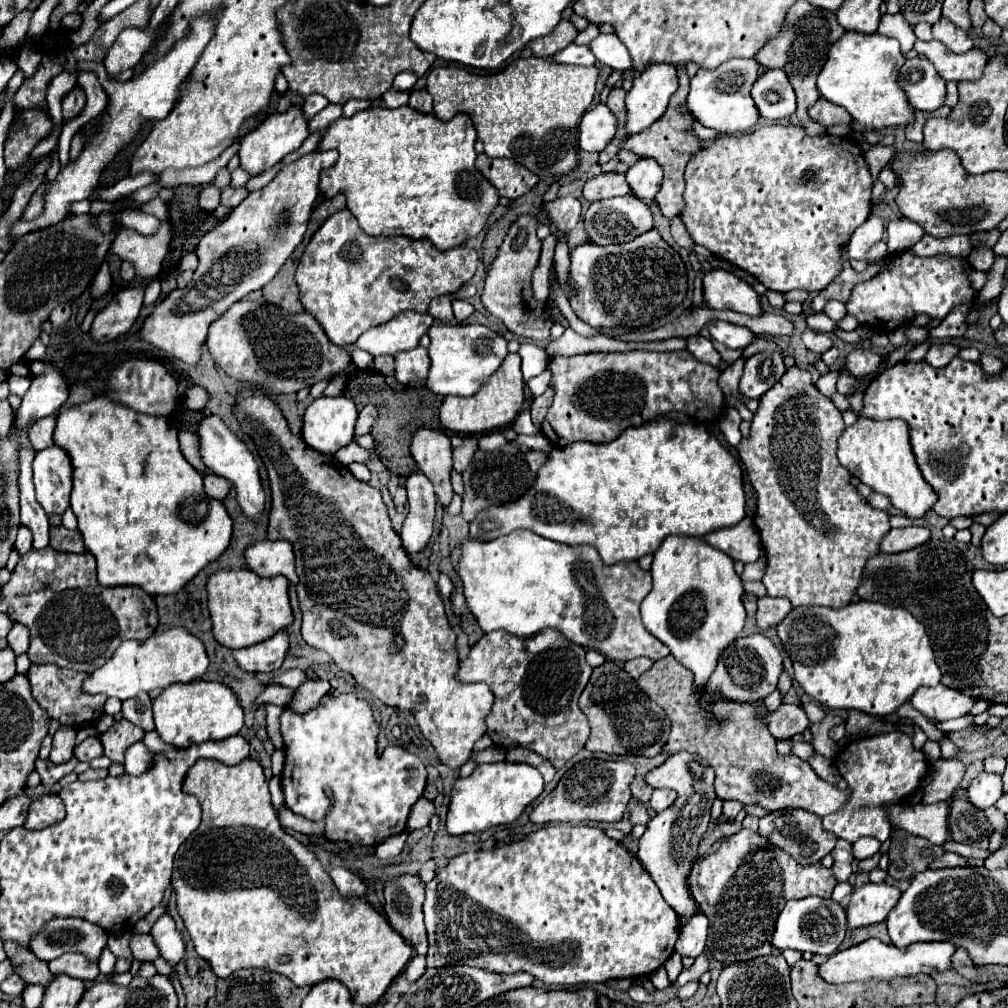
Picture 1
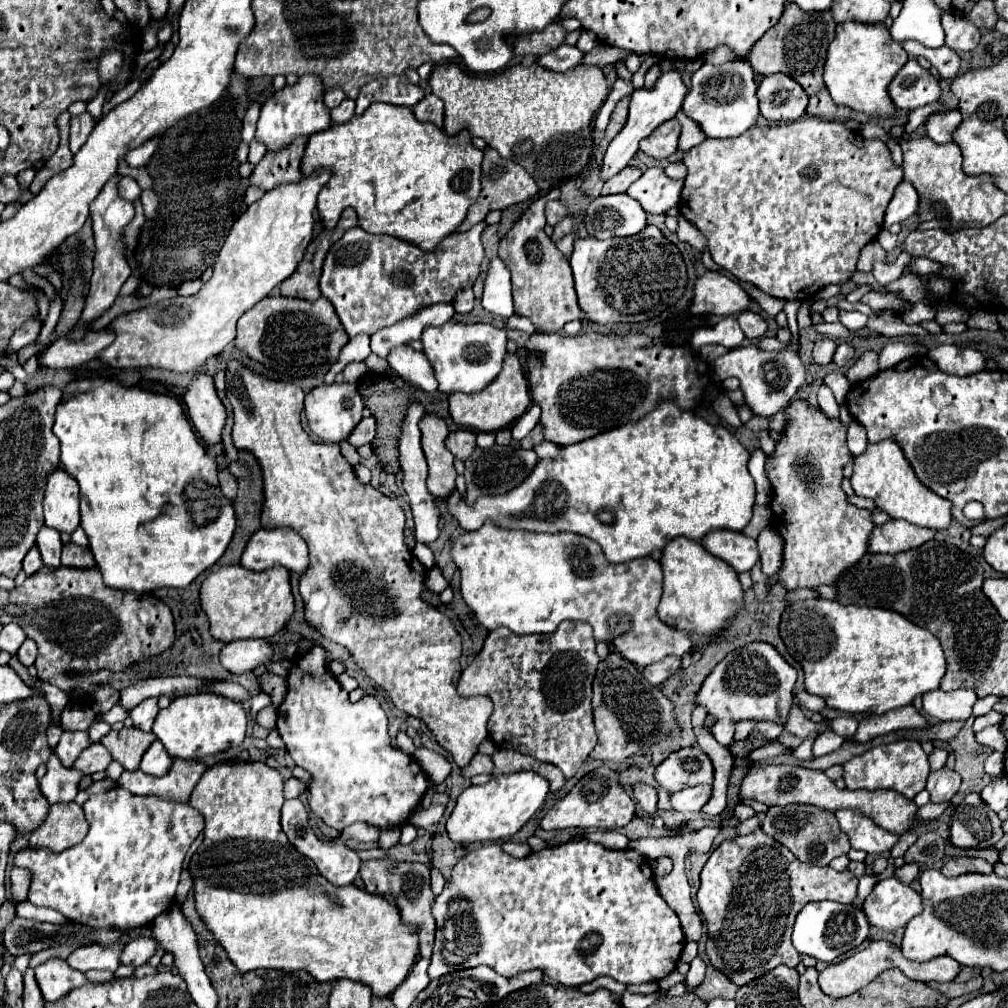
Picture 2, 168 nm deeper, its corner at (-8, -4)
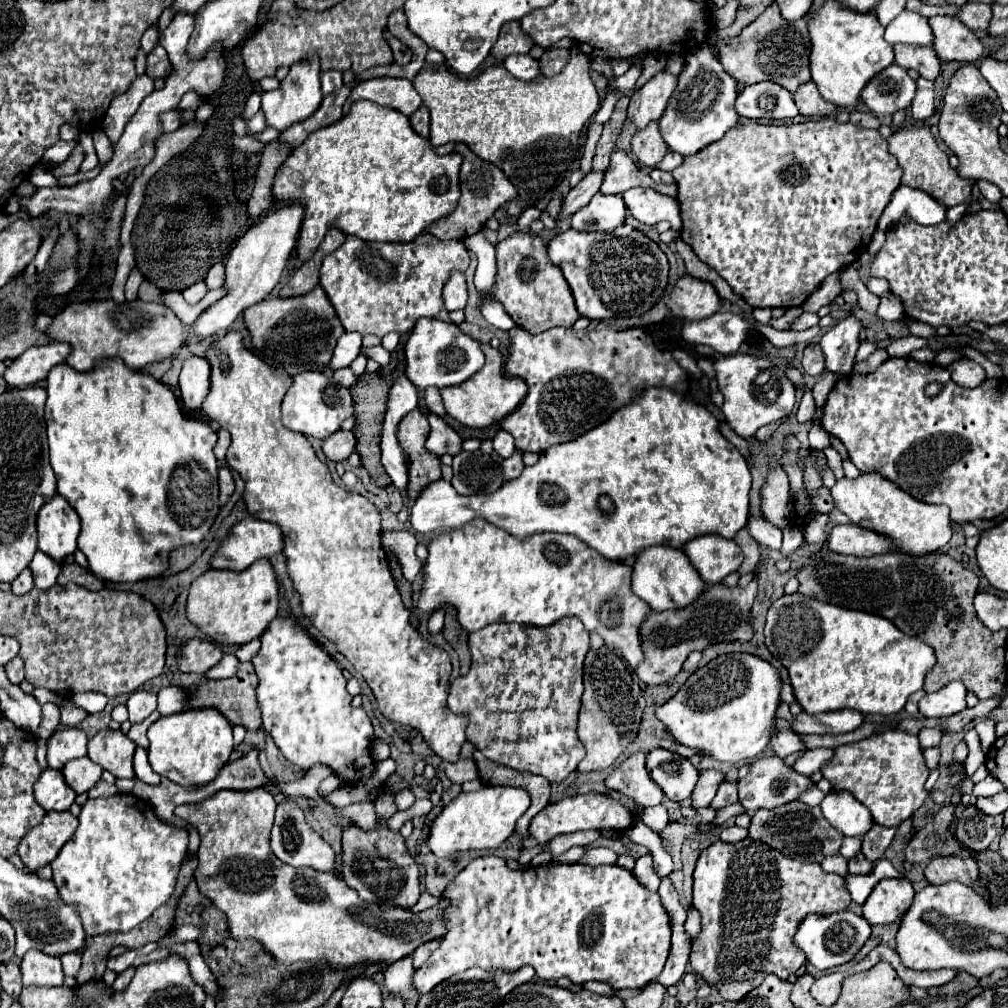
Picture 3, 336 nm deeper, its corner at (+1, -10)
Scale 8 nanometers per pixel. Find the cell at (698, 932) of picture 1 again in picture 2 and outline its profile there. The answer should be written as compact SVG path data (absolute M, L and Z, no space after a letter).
M693 959L691 961L691 969L687 973L687 979L685 979L685 985L687 985L687 993L691 993L705 977L705 961L703 959Z

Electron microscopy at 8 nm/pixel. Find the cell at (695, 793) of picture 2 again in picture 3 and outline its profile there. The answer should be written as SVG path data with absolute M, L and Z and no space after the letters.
M720 771L700 773L700 779L698 779L698 783L696 783L696 787L694 787L694 791L692 791L692 795L686 803L696 811L706 809L712 803L714 795L716 795L716 789L722 783L722 779L724 779L724 773L720 773Z

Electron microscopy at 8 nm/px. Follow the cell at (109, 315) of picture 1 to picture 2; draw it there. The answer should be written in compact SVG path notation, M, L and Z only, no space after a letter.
M95 331L87 333L81 341L69 341L69 337L59 337L43 353L39 353L39 365L45 369L73 369L97 357L101 349L113 343L113 333Z

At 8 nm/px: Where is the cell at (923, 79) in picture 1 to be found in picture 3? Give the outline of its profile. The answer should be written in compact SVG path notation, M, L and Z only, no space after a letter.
M892 65L880 71L880 75L876 75L876 79L868 83L868 87L864 87L862 103L870 107L874 115L884 117L908 109L912 105L914 95L916 95L916 81L910 79L904 67Z

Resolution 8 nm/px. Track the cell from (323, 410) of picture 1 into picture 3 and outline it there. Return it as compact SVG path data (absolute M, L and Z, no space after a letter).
M318 371L298 373L282 401L284 427L320 441L336 433L342 421L352 417L352 413L354 413L354 401L350 397L350 391L346 387L338 387L332 379L328 379L324 373L318 373Z

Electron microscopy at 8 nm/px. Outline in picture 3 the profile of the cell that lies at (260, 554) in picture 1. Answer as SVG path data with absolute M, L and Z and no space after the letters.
M252 517L236 523L212 559L212 567L228 571L244 571L258 559L272 559L284 551L284 533L276 523L256 521Z

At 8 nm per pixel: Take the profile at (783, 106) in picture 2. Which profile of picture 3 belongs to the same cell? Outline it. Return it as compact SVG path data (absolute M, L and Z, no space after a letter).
M772 81L748 85L736 99L736 111L740 117L776 121L794 119L798 115L792 93Z

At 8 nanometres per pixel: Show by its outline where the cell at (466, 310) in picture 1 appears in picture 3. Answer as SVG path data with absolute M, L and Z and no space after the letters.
M452 273L448 283L444 285L444 307L448 311L458 311L466 307L468 301L468 291L466 291L466 279L464 273Z

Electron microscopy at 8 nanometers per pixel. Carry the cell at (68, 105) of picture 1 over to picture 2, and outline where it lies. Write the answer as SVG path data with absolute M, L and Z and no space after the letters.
M83 113L79 117L71 117L71 135L69 135L71 153L77 153L81 149L81 145L87 141L93 127L95 127L95 121L91 119L89 113Z

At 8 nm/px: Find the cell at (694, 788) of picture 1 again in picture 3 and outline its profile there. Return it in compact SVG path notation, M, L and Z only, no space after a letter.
M668 749L650 751L646 757L646 769L664 795L678 803L688 799L698 781L696 767Z

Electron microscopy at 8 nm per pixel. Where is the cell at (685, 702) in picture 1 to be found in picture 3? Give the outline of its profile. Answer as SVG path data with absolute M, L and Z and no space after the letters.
M762 757L762 759L754 759L750 773L738 781L738 799L746 807L746 811L774 809L784 803L796 801L804 791L812 787L814 787L814 781L810 777L804 777L794 769L786 767L780 757Z

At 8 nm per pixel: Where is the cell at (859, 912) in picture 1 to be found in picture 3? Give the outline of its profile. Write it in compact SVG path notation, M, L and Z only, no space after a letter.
M882 879L862 905L862 917L870 925L894 923L908 913L912 899L914 889L908 879Z

